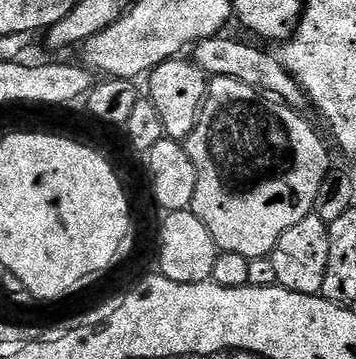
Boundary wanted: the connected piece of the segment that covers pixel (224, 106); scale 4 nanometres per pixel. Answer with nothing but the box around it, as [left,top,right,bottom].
[183,77,331,259]

